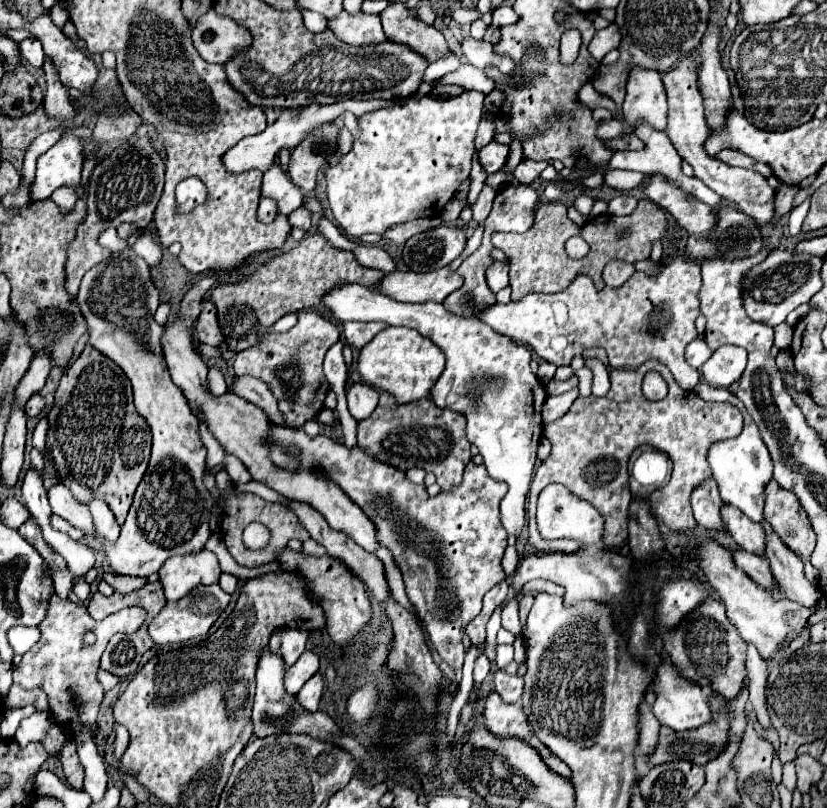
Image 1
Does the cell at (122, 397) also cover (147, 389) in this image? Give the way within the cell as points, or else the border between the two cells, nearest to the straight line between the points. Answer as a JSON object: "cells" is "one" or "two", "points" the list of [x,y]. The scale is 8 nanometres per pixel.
{"cells":"two","points":[[88,343],[93,348],[99,350],[101,354],[113,360],[131,381],[135,408],[145,418],[152,432],[152,450],[145,474]]}

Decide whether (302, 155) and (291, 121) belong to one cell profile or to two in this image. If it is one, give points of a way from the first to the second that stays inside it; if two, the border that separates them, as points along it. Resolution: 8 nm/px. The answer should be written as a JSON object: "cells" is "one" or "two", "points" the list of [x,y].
{"cells":"two","points":[[291,151],[300,146],[300,143],[303,143],[303,140],[312,134],[312,131],[328,123],[341,120]]}

